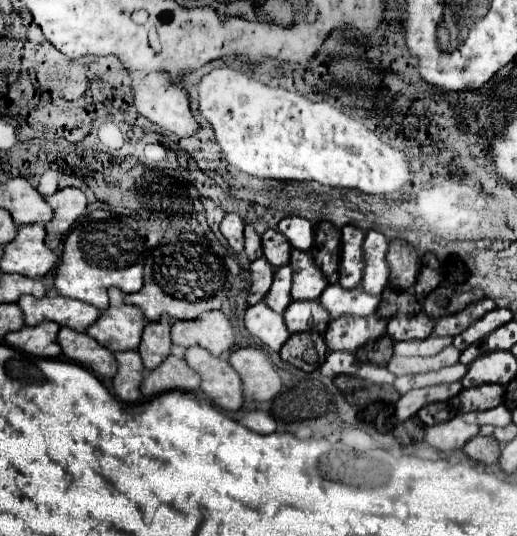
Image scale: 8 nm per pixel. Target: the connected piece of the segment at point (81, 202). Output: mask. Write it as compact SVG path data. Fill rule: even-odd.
M67 187L67 189L57 191L51 197L45 197L45 201L53 207L53 213L55 213L53 221L47 225L45 243L51 249L57 249L63 237L69 233L71 225L87 213L87 197L81 189Z

